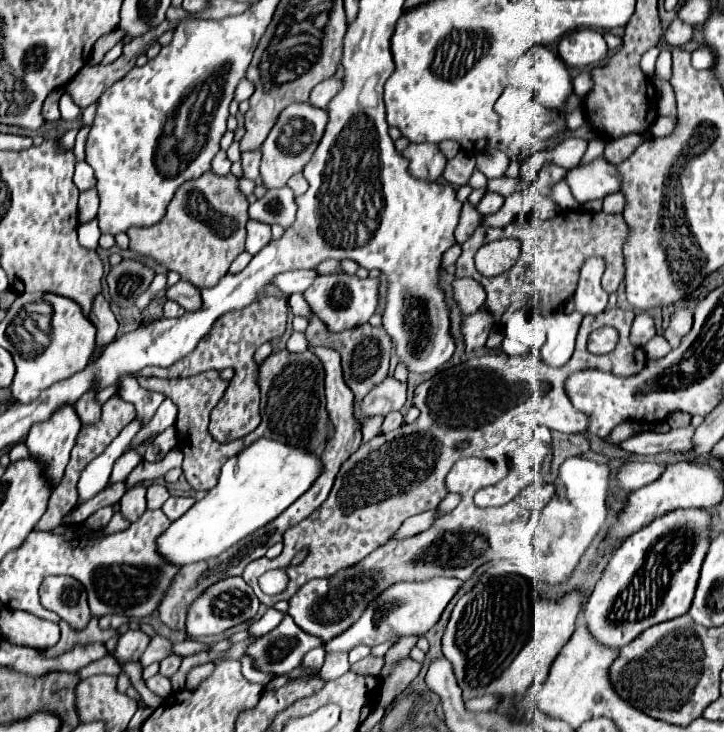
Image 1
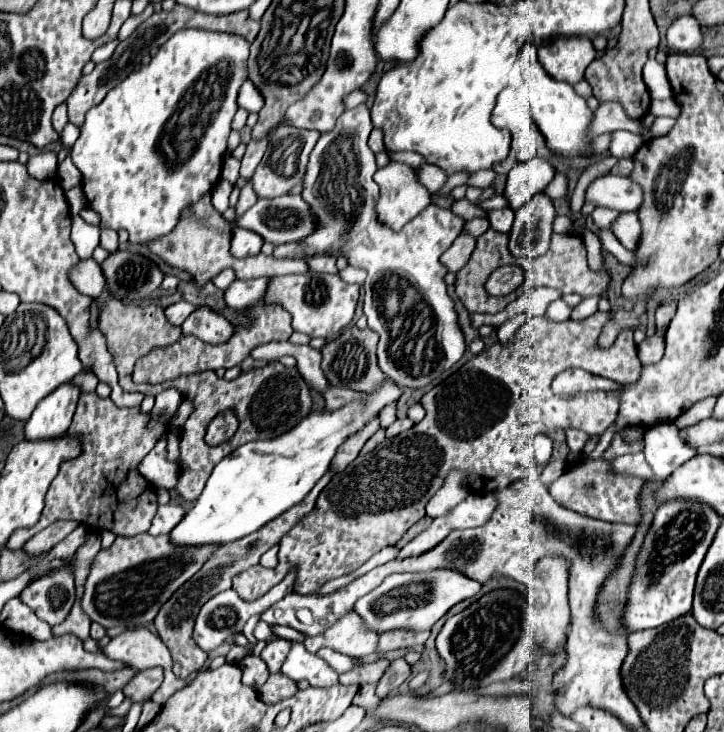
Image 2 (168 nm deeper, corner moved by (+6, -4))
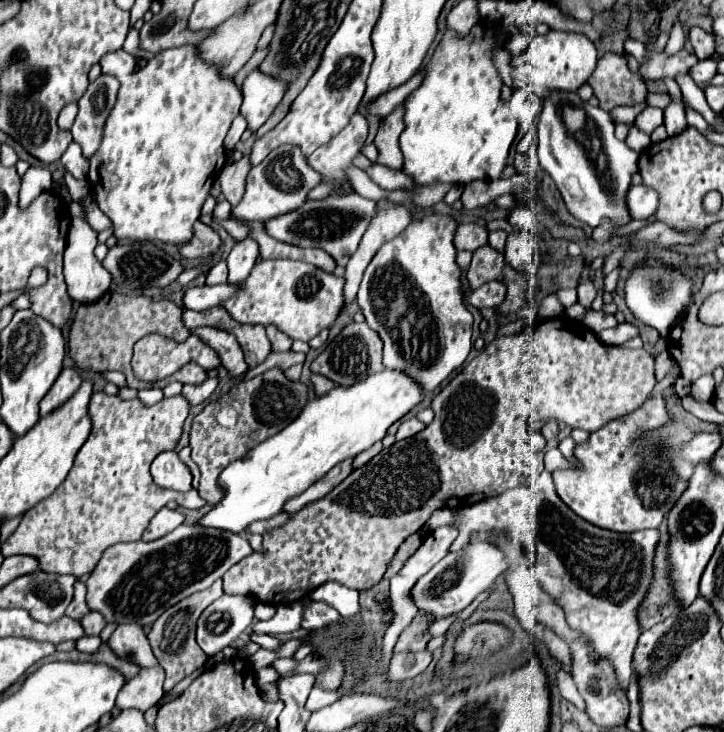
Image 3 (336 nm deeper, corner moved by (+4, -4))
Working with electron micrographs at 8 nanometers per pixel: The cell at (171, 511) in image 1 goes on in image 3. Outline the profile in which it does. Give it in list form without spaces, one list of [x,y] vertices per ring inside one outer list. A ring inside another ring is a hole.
[[[163,507],[149,523],[149,527],[145,529],[143,533],[143,539],[145,541],[155,541],[167,533],[171,533],[175,527],[179,527],[183,523],[183,513],[181,511],[175,511],[175,509],[169,509],[169,507]]]

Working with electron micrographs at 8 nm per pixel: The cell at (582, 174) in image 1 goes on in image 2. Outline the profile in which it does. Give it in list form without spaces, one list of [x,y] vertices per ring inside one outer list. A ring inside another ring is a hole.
[[[607,173],[589,185],[585,199],[591,199],[599,207],[617,211],[639,211],[643,203],[643,189],[629,177]]]

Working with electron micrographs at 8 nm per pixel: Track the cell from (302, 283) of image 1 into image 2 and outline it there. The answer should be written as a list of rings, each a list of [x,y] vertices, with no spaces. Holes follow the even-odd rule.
[[[259,277],[259,279],[249,279],[249,281],[241,281],[235,279],[223,293],[223,301],[227,307],[235,307],[235,309],[245,309],[247,305],[255,303],[255,299],[259,299],[259,295],[263,295],[263,287],[267,287],[267,277]]]

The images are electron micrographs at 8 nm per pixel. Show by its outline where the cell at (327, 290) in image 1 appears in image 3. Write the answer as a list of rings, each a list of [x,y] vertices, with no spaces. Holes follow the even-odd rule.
[[[261,261],[253,267],[251,275],[241,283],[241,293],[233,299],[227,299],[223,307],[239,323],[261,323],[277,325],[291,339],[311,341],[323,329],[331,329],[337,321],[345,297],[343,297],[345,279],[325,273],[309,263],[301,261]]]

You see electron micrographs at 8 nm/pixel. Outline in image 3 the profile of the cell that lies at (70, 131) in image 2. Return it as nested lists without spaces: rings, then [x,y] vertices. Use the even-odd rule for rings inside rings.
[[[69,143],[69,147],[65,149],[63,157],[61,157],[63,167],[75,177],[75,179],[85,179],[87,177],[87,169],[89,169],[89,161],[81,155],[81,147],[77,147],[77,143]]]

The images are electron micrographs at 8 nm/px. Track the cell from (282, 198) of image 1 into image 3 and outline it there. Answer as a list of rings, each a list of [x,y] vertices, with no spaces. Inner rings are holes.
[[[357,193],[331,195],[321,201],[305,201],[301,207],[297,207],[297,211],[289,211],[285,215],[279,215],[277,219],[269,219],[269,223],[265,223],[265,231],[269,237],[289,245],[325,249],[329,255],[333,255],[337,265],[345,267],[345,263],[357,251],[357,245],[371,217],[375,215],[375,205],[375,201],[365,199]]]

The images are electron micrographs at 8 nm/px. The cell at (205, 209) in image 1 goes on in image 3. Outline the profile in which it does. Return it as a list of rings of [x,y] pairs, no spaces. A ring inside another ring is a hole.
[[[201,219],[195,223],[195,233],[189,243],[179,245],[179,253],[183,259],[207,259],[215,255],[221,247],[221,237],[217,231],[213,231],[209,225],[205,225]]]

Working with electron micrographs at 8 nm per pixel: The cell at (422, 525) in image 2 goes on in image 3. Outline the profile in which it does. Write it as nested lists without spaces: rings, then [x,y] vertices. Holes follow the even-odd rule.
[[[413,533],[413,535],[409,535],[403,543],[401,543],[401,547],[397,549],[397,553],[393,555],[393,559],[391,559],[391,563],[389,563],[389,567],[387,567],[387,573],[385,573],[385,577],[393,577],[399,569],[401,569],[401,565],[403,565],[403,561],[417,549],[421,545],[421,535],[419,533]]]

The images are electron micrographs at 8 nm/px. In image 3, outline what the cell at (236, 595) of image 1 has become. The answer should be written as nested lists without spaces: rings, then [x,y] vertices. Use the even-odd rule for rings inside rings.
[[[223,595],[197,621],[197,643],[211,657],[231,645],[253,621],[255,601],[247,595]]]

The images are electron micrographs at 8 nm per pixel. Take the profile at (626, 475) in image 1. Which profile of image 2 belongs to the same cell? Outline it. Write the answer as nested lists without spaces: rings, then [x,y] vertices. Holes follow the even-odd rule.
[[[659,423],[651,429],[651,433],[655,433],[655,437],[647,437],[649,465],[657,479],[669,477],[677,467],[697,455],[697,449],[681,439],[679,429],[673,423]]]

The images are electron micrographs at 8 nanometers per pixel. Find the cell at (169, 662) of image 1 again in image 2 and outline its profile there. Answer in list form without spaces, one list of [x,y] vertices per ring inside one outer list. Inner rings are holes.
[[[159,667],[147,669],[147,671],[137,673],[137,675],[131,679],[131,683],[127,683],[127,687],[123,687],[123,693],[125,693],[125,697],[129,697],[133,703],[147,701],[147,699],[151,699],[151,695],[157,691],[157,687],[161,685],[161,681],[163,681],[163,671],[159,671]]]

